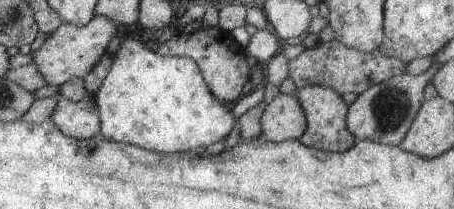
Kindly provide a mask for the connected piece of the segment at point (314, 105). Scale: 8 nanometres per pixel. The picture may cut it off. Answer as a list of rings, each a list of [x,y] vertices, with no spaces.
[[[314,84],[312,86],[301,86],[295,90],[294,95],[298,99],[306,119],[306,128],[297,138],[304,146],[313,149],[332,150],[332,152],[344,152],[355,143],[356,138],[346,128],[347,106],[337,92],[331,88]]]

